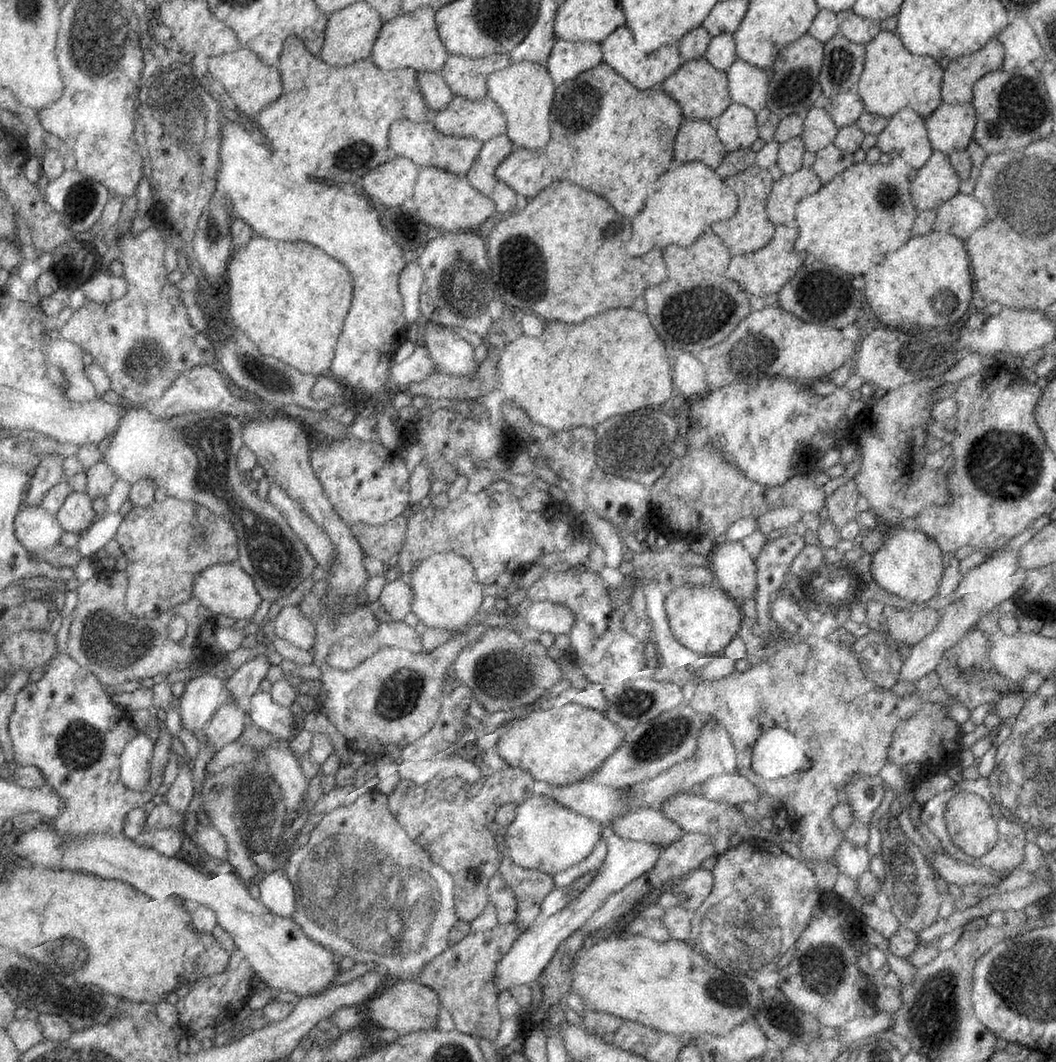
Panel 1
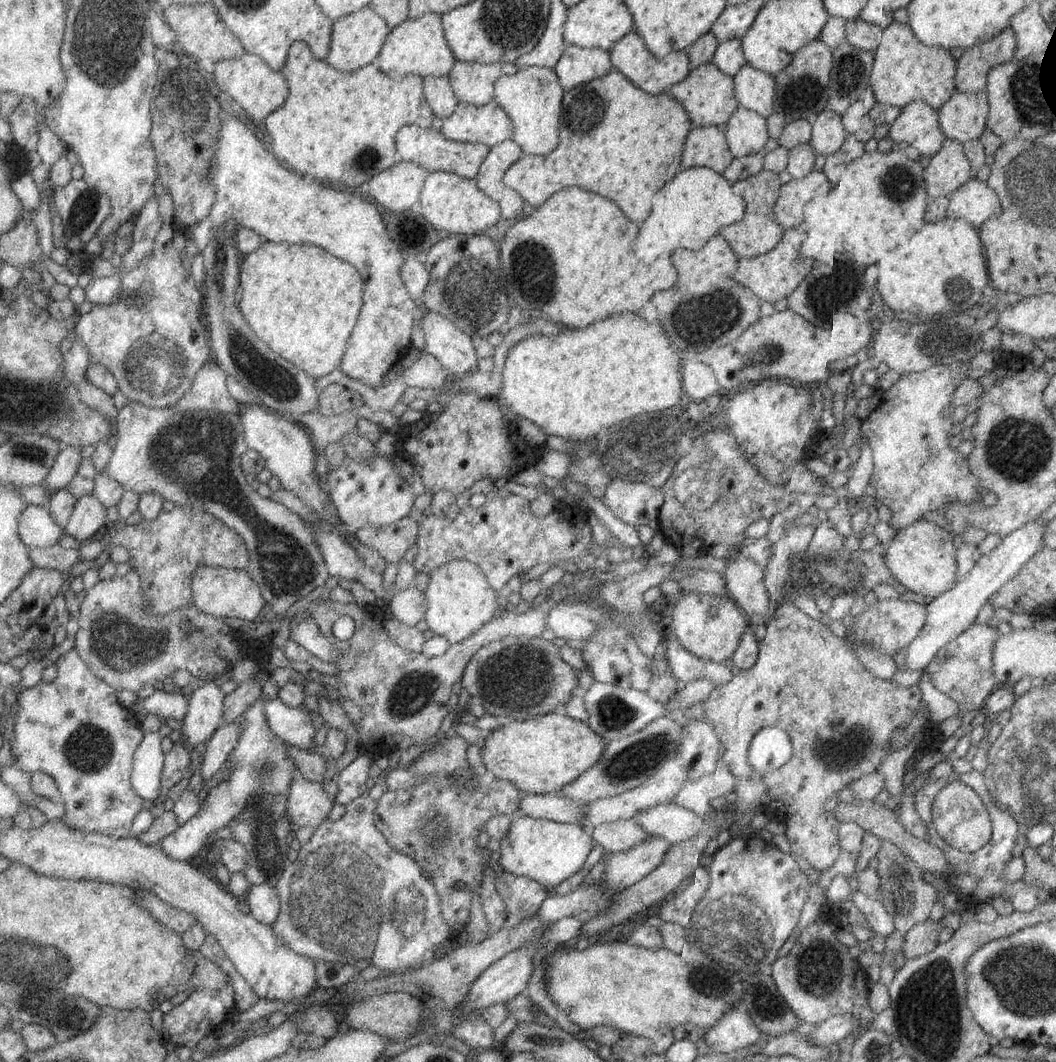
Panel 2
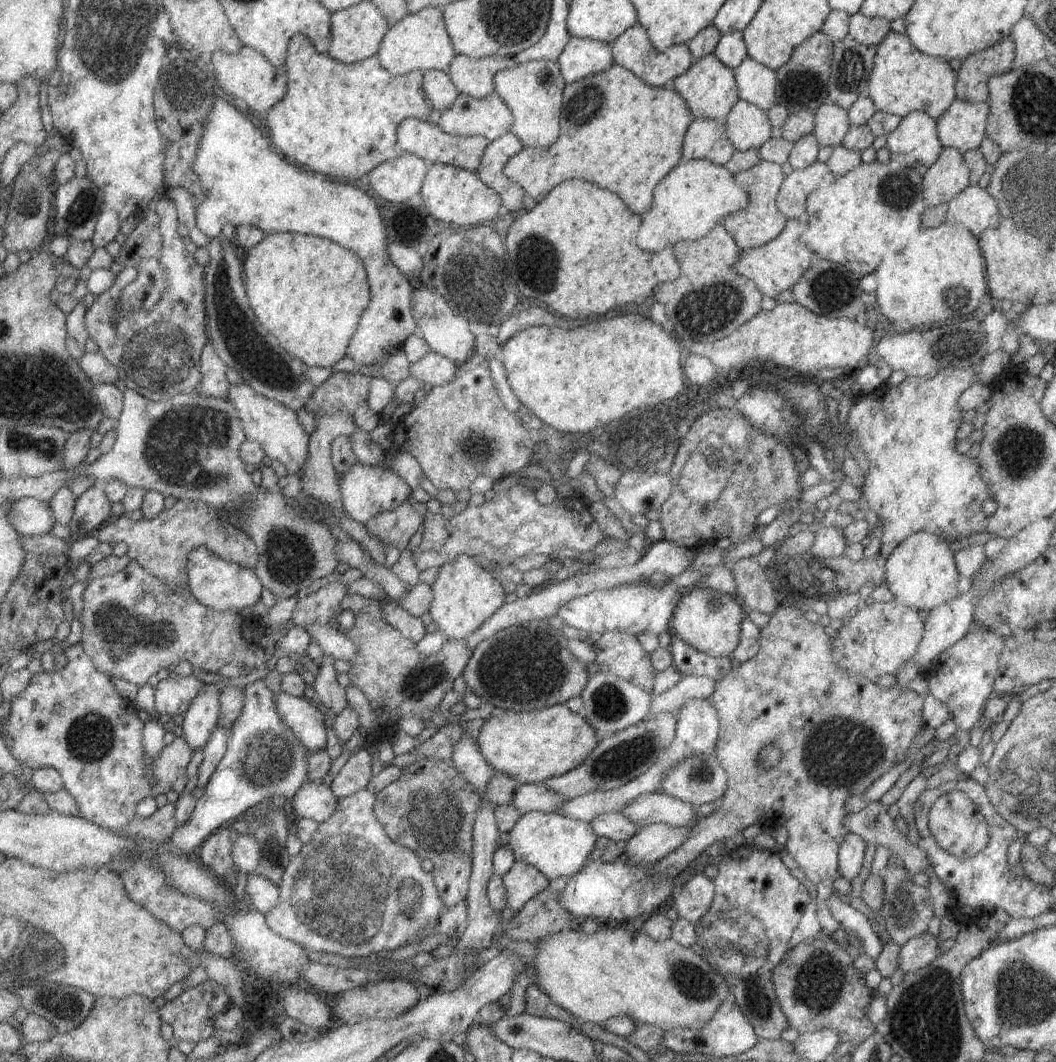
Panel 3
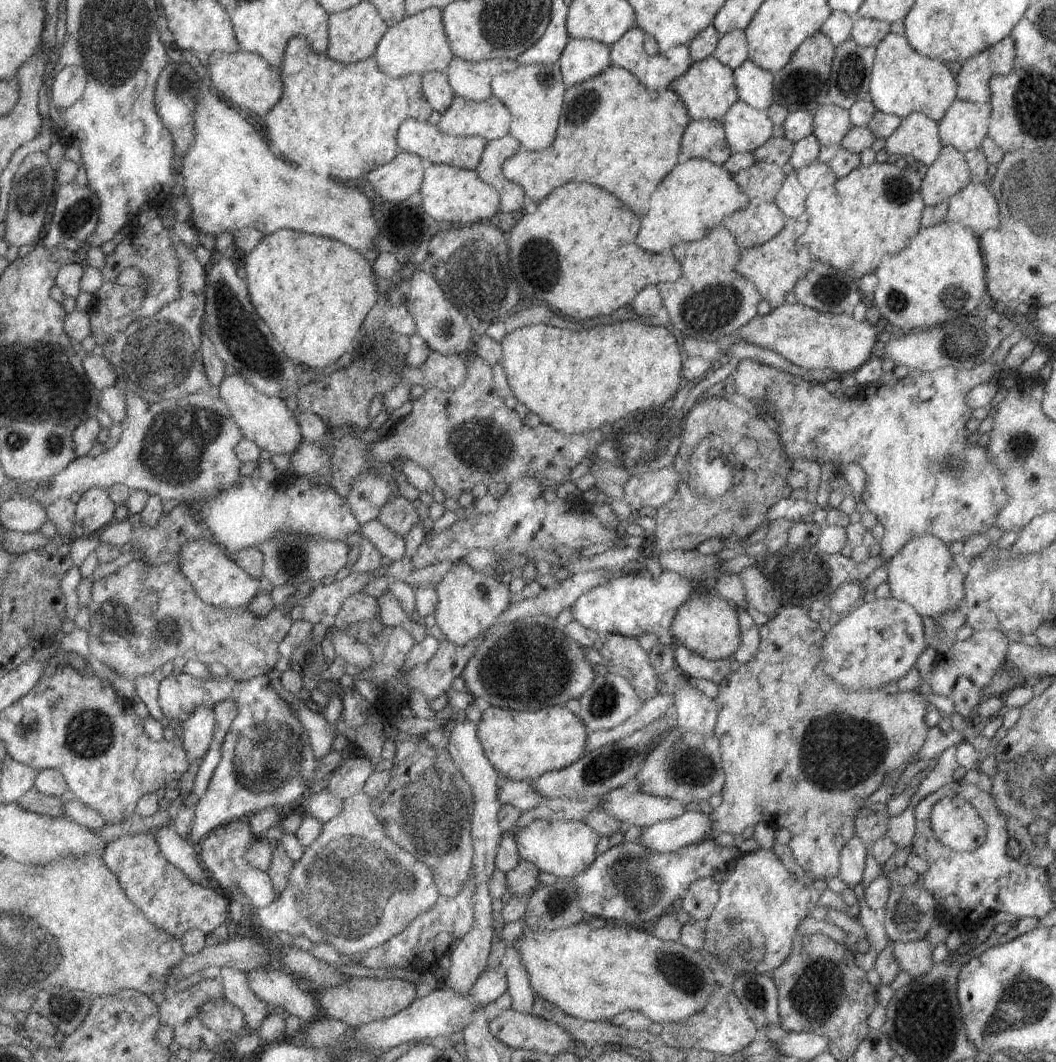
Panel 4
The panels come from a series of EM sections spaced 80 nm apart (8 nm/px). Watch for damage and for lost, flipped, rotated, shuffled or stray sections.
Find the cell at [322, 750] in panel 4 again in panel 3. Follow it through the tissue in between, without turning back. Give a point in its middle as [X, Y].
[304, 719]

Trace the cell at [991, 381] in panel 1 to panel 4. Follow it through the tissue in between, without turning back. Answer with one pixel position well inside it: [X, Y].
[1039, 460]

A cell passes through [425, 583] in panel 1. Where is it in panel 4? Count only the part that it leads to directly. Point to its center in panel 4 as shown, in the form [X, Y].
[469, 602]

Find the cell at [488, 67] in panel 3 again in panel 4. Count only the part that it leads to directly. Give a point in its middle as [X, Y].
[471, 81]

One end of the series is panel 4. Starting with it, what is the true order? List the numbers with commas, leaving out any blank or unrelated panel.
4, 3, 2, 1

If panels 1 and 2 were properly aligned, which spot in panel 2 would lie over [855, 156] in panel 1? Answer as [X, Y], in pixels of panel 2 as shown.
[866, 144]

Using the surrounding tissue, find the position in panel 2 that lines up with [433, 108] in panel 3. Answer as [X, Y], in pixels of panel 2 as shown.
[431, 116]

